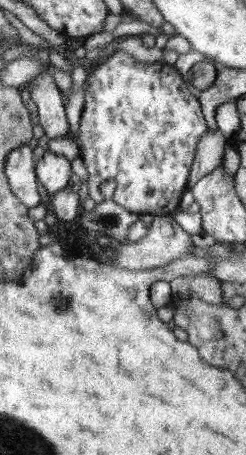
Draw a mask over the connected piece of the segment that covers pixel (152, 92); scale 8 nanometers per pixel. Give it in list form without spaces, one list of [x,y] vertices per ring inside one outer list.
[[[122,50],[98,58],[86,68],[84,108],[80,114],[80,158],[88,172],[88,196],[94,204],[110,198],[114,204],[138,216],[172,216],[188,184],[188,172],[196,156],[196,144],[208,130],[198,98],[184,84],[184,78],[166,62],[140,62]]]

